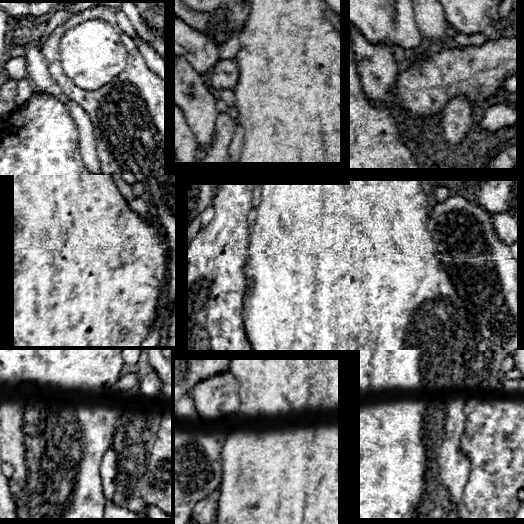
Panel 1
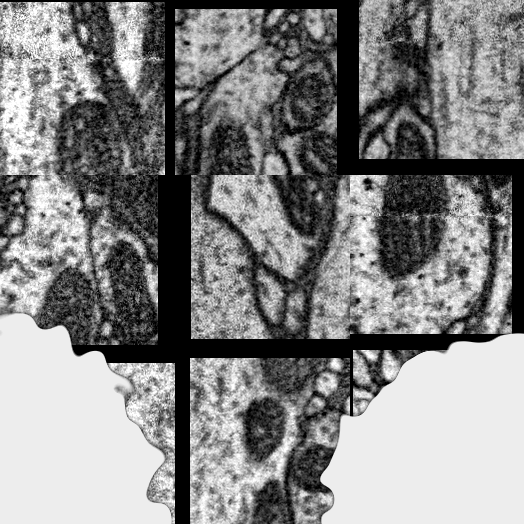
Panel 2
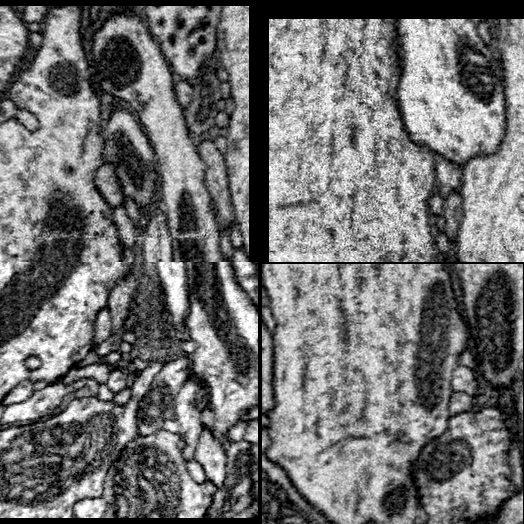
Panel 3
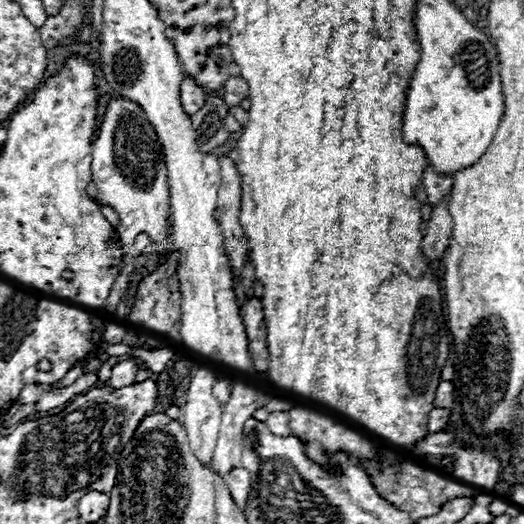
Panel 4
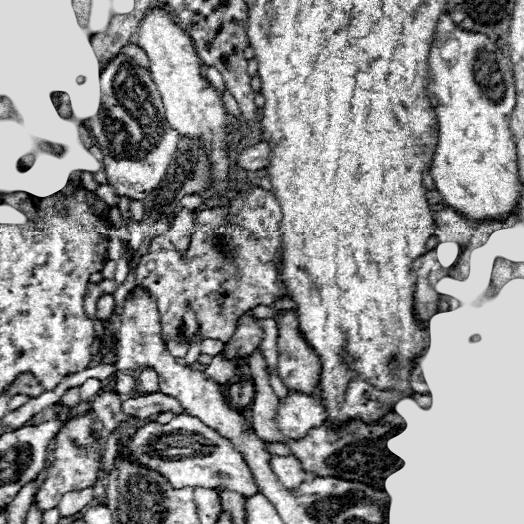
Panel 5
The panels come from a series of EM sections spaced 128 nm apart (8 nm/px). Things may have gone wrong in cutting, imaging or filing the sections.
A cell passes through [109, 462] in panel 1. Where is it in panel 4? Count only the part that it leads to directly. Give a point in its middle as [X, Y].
[93, 506]

